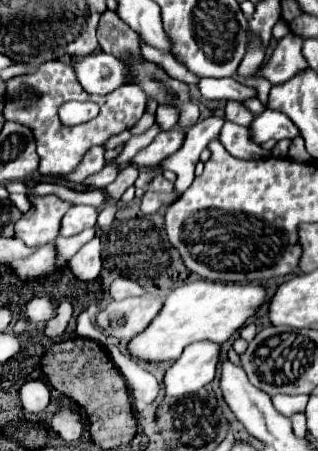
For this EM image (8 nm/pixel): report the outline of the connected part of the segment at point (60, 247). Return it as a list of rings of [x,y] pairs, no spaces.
[[[91,228],[91,230],[83,230],[81,234],[77,234],[77,236],[73,236],[73,238],[63,238],[63,236],[59,236],[59,238],[53,242],[57,268],[67,266],[67,260],[69,260],[85,242],[89,242],[93,236],[95,236],[95,230],[93,230],[93,228]]]

